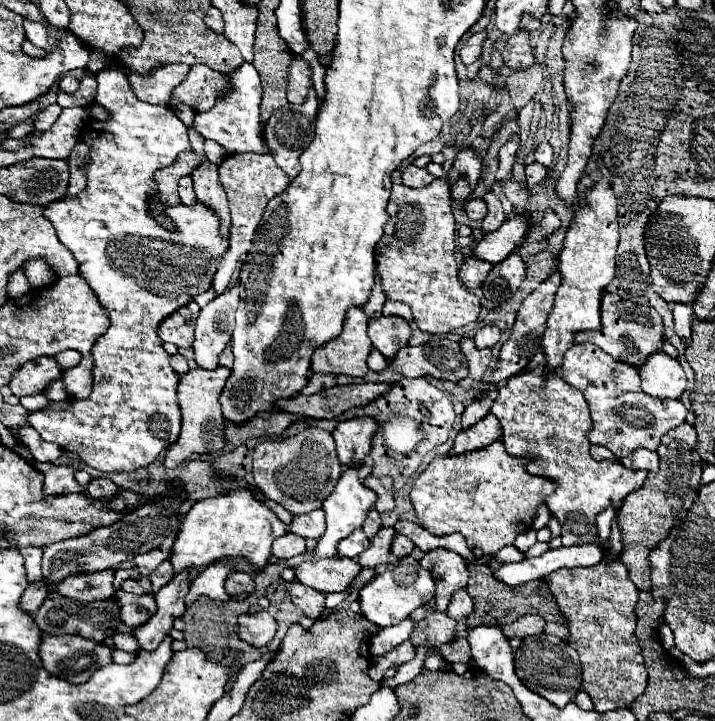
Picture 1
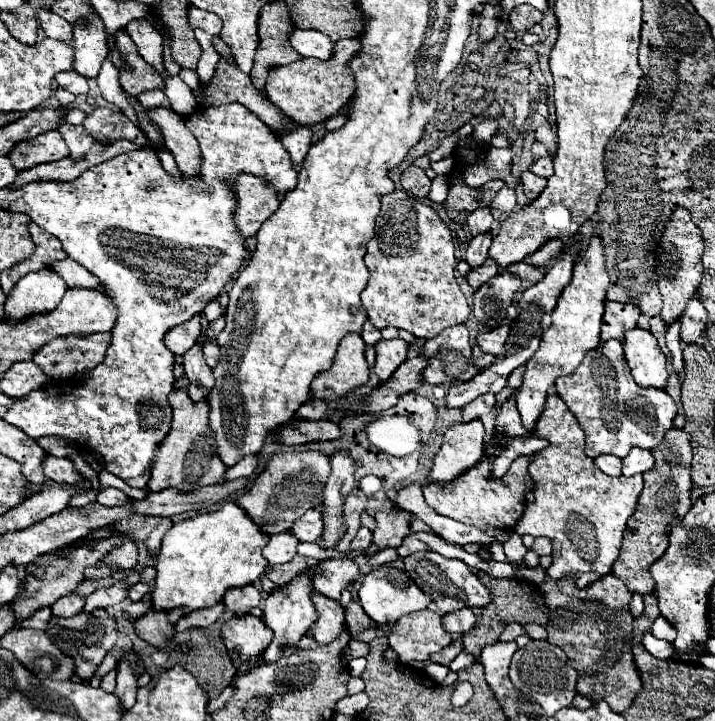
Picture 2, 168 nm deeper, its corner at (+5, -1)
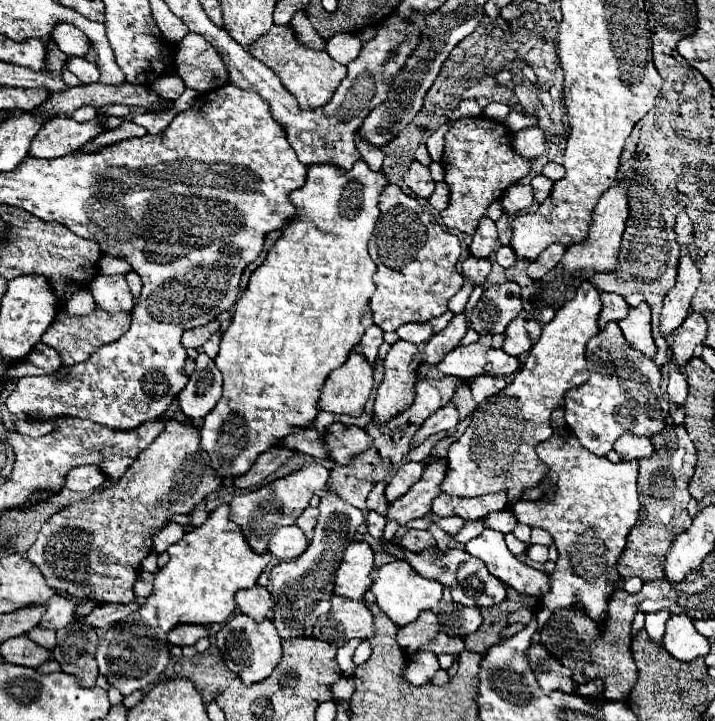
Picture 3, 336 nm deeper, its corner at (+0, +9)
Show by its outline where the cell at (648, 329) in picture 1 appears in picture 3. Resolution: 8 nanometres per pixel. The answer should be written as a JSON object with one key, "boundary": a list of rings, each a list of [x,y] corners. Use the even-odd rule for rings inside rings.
{"boundary":[[[602,293],[602,311],[600,311],[600,319],[598,319],[600,329],[604,329],[604,325],[608,325],[610,321],[622,321],[628,315],[628,309],[630,309],[630,305],[624,301],[622,295]]]}

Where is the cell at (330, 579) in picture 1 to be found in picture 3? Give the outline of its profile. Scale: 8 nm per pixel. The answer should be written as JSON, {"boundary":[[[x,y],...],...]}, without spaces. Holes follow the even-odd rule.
{"boundary":[[[366,541],[348,545],[344,559],[336,571],[334,593],[350,599],[362,599],[366,589],[372,585],[374,553]]]}

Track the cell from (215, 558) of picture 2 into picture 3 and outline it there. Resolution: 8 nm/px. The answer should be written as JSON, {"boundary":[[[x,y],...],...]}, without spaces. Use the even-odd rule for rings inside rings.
{"boundary":[[[218,505],[200,527],[192,529],[192,533],[186,533],[176,545],[170,545],[166,551],[168,551],[170,559],[156,573],[152,595],[146,599],[146,603],[136,613],[128,615],[126,619],[122,619],[116,625],[112,625],[100,641],[100,649],[96,651],[96,661],[98,661],[100,673],[108,679],[108,683],[116,685],[116,689],[122,695],[130,695],[136,689],[146,689],[166,669],[168,659],[170,659],[166,633],[170,629],[174,629],[178,623],[210,625],[210,623],[226,621],[228,615],[236,609],[234,593],[238,589],[248,589],[248,587],[256,585],[258,575],[272,561],[270,551],[252,553],[252,547],[248,545],[240,525],[230,521],[230,505]]]}

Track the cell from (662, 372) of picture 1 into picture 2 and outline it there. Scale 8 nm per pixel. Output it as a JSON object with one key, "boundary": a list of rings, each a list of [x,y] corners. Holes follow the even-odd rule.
{"boundary":[[[641,327],[627,331],[623,339],[625,361],[633,373],[633,379],[639,387],[659,387],[667,385],[667,359],[659,349],[655,337]]]}

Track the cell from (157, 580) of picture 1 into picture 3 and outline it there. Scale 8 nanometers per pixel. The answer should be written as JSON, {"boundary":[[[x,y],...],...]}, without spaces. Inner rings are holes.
{"boundary":[[[136,601],[128,603],[128,605],[118,605],[118,603],[104,603],[98,605],[90,615],[86,615],[86,623],[94,625],[94,627],[110,627],[118,621],[122,621],[124,617],[128,617],[128,613],[134,613],[140,605]]]}

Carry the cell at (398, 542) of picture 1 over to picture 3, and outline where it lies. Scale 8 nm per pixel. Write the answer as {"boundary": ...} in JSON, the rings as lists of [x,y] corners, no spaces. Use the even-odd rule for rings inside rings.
{"boundary":[[[410,529],[410,531],[402,537],[400,545],[402,545],[402,547],[406,547],[408,551],[418,553],[418,551],[424,551],[426,547],[434,547],[434,545],[436,545],[436,541],[434,541],[434,537],[432,537],[428,531]]]}

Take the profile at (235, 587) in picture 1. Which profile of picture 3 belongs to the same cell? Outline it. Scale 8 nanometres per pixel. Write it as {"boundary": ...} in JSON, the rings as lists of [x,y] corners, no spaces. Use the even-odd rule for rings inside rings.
{"boundary":[[[254,585],[252,589],[242,589],[240,593],[236,593],[236,605],[244,615],[252,617],[254,621],[262,621],[266,613],[274,607],[268,589],[262,585]]]}

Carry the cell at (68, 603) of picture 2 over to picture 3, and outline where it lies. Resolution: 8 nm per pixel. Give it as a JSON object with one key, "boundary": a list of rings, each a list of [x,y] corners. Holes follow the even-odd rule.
{"boundary":[[[56,593],[56,597],[52,597],[52,601],[48,601],[48,609],[40,621],[40,627],[54,629],[54,631],[66,627],[74,619],[76,607],[78,607],[78,603],[72,597],[64,597],[62,593]]]}

